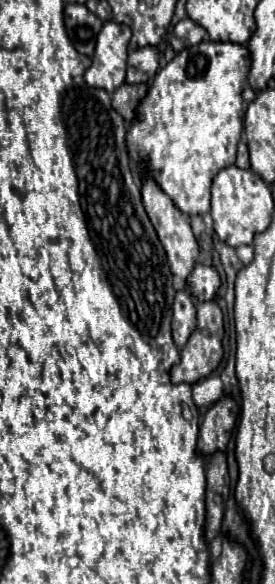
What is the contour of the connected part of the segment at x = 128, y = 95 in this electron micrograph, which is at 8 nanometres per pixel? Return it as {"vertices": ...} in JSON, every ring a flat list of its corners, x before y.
{"vertices":[[124,83,120,85,114,93,112,93,112,107,126,119,130,121,134,117,134,109,136,105,140,103,140,99,144,97,146,93,146,85,140,83,140,85,130,85,130,83]]}

